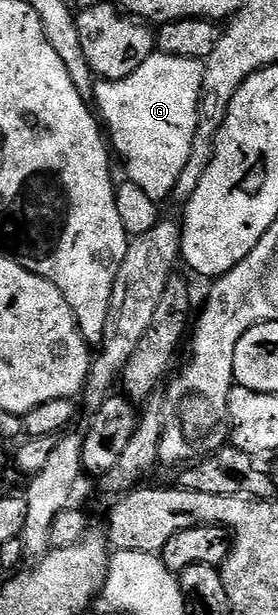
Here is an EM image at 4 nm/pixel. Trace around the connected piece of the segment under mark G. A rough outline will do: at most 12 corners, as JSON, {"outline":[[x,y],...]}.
{"outline":[[156,53],[93,103],[126,178],[170,196],[197,133],[198,59]]}

